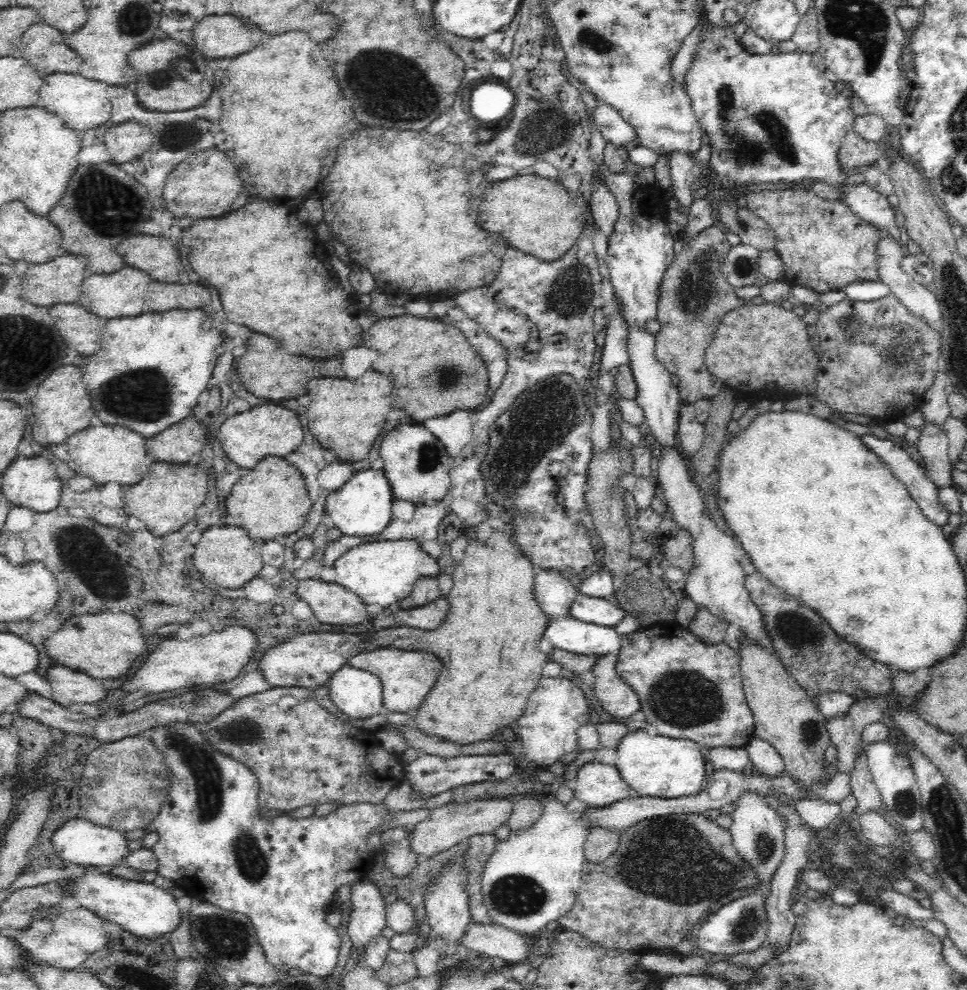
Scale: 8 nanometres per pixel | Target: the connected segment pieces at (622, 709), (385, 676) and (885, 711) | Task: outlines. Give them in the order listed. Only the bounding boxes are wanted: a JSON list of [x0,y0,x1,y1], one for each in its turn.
[[592,653,641,720],[347,647,442,712],[826,697,894,772]]

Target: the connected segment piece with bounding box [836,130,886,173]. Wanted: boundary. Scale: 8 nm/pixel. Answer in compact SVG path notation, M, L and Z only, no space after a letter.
M852 130L844 137L836 157L840 169L850 173L875 164L879 158L886 158L886 153L880 151L878 143L868 142Z

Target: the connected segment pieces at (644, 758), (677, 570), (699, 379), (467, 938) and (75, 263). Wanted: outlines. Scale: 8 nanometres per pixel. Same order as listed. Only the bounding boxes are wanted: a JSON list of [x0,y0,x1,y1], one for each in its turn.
[[615,729,706,798],[659,528,694,593],[655,224,748,404],[461,923,533,965],[23,253,88,306]]

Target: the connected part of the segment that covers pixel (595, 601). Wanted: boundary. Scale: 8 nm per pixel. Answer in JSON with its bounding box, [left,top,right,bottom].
[568,592,625,628]

